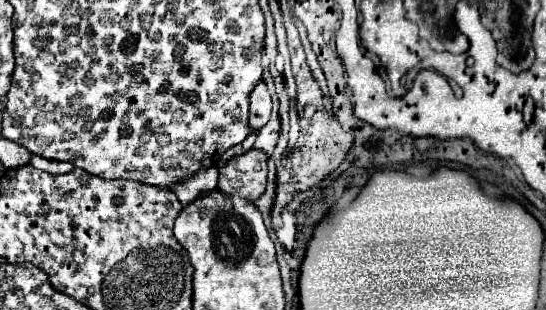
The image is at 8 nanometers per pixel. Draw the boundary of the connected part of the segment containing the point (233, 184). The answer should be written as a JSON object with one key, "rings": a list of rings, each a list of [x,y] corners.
{"rings":[[[257,149],[231,159],[219,169],[219,191],[225,195],[241,195],[249,201],[257,201],[265,193],[265,183],[267,155]]]}

